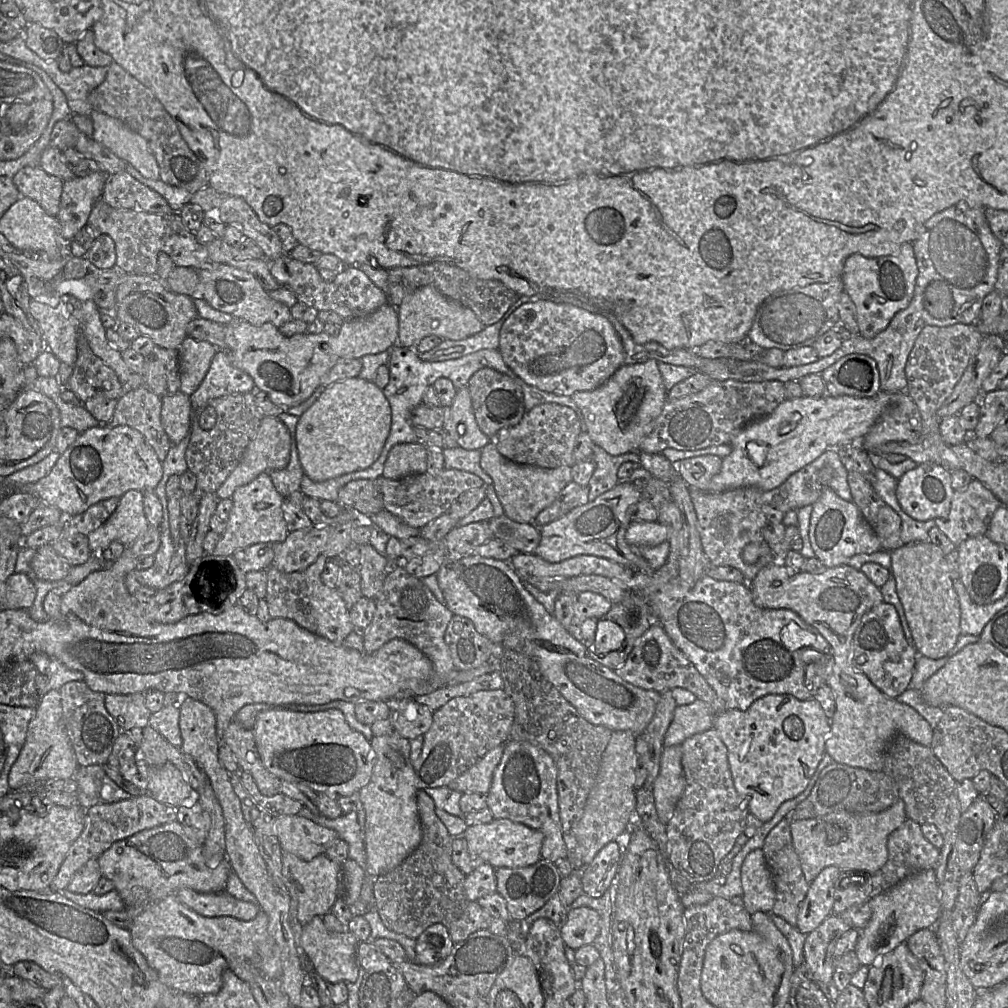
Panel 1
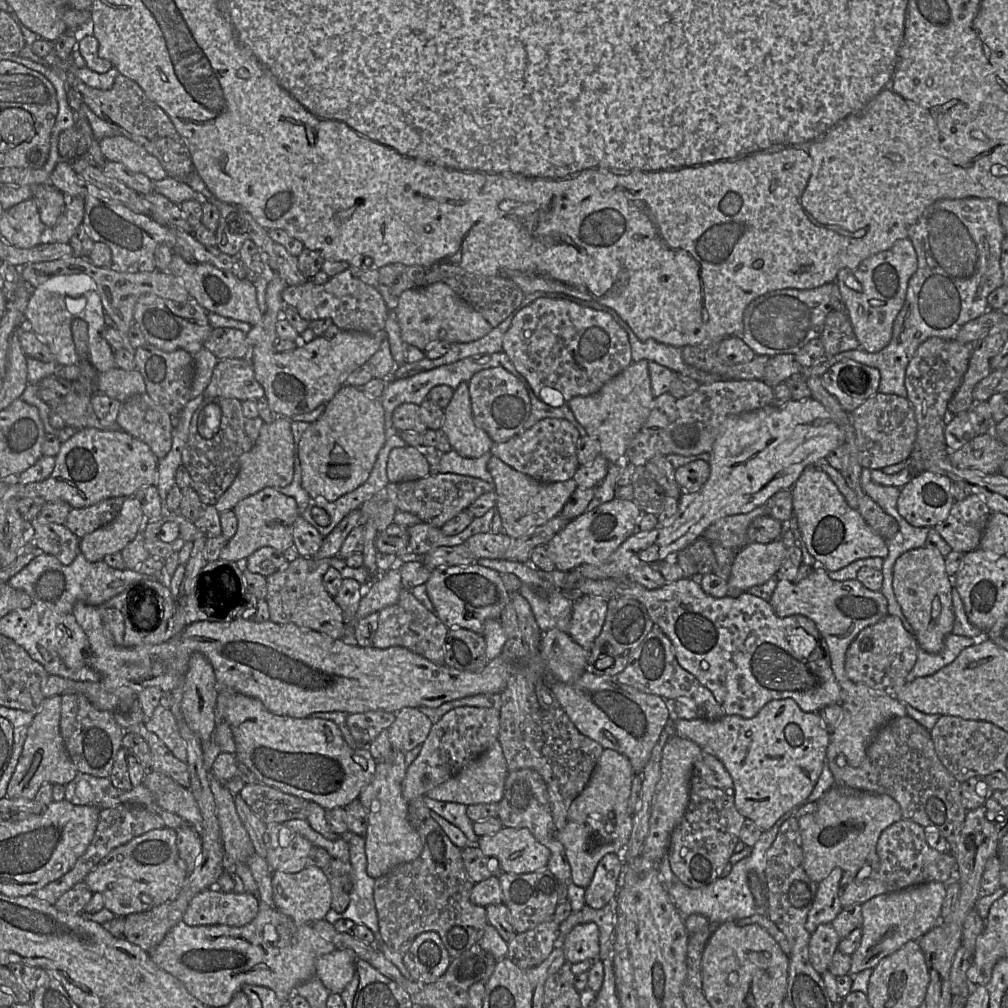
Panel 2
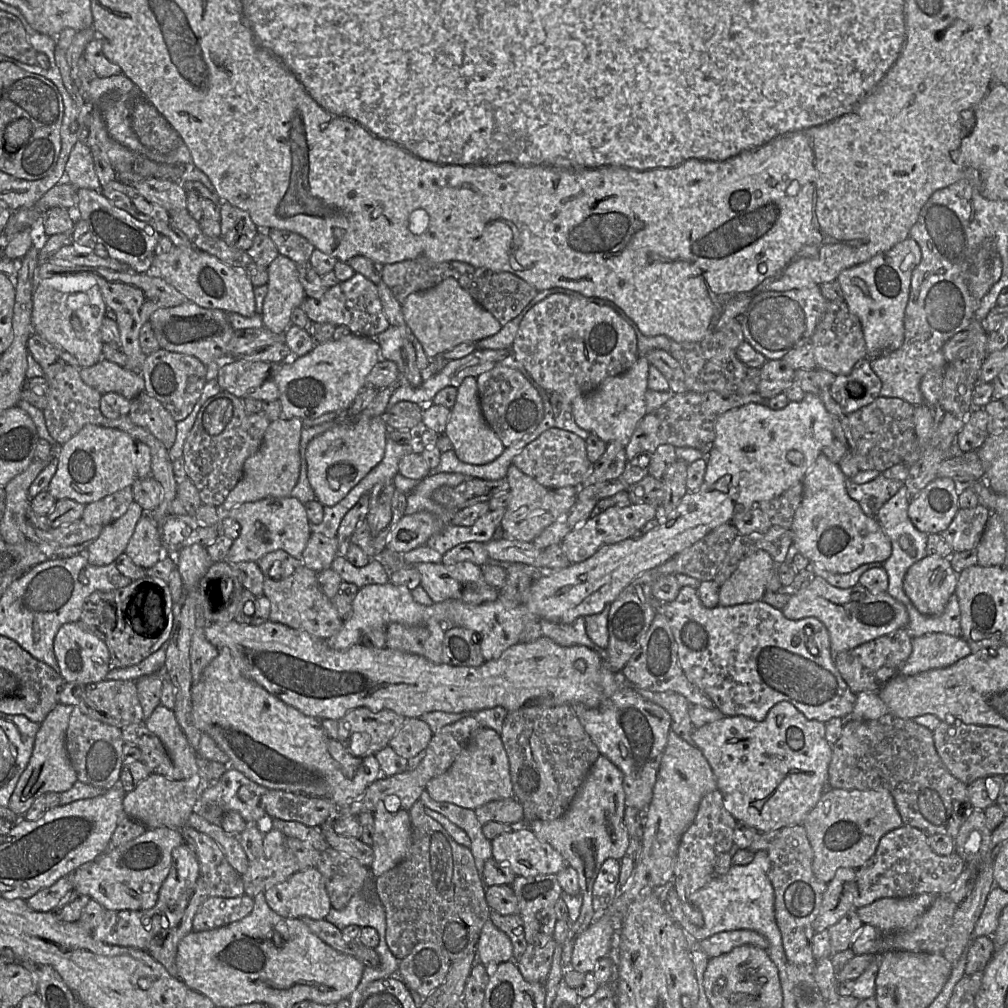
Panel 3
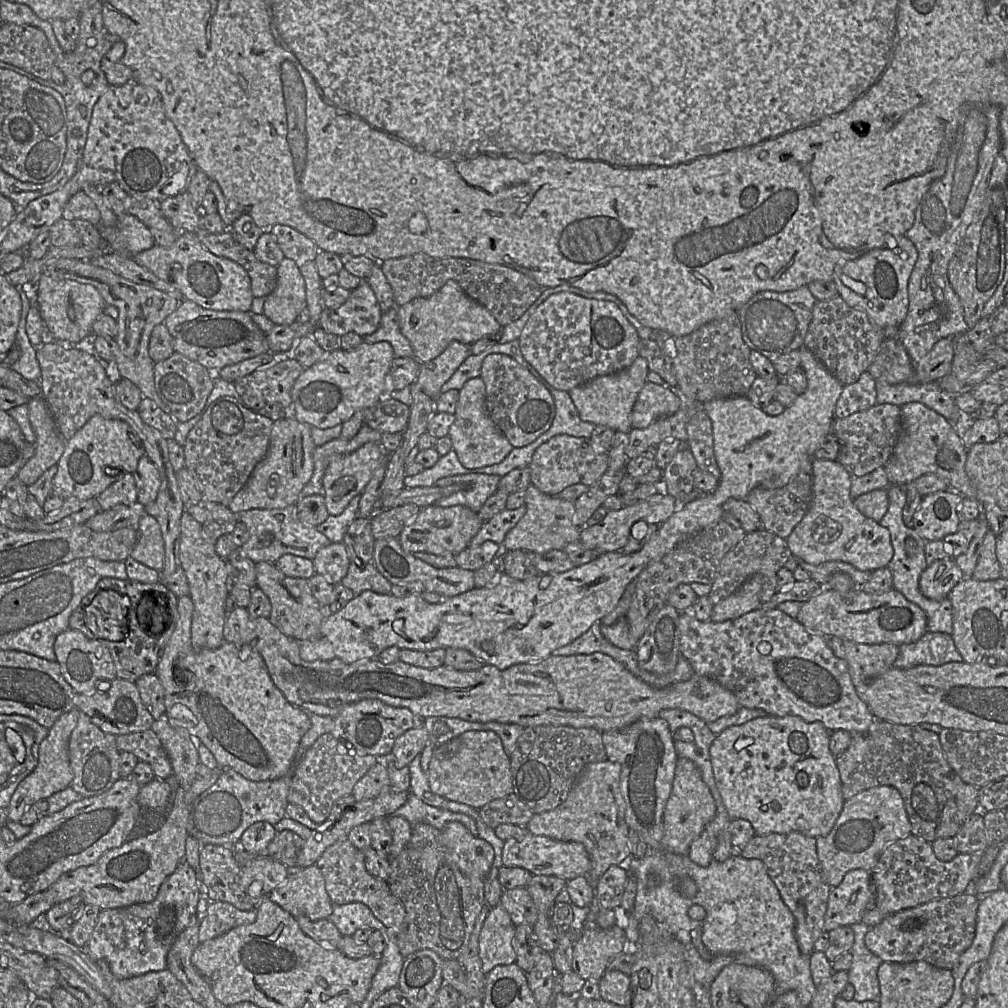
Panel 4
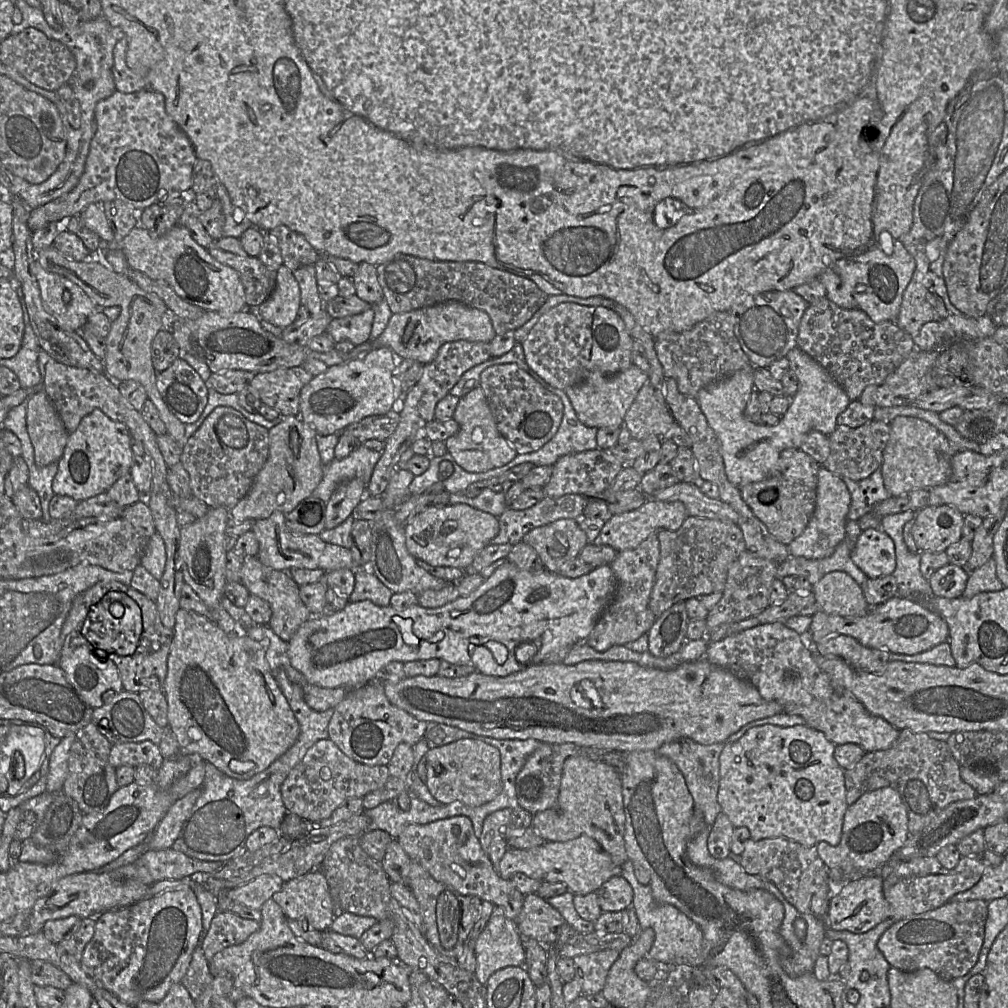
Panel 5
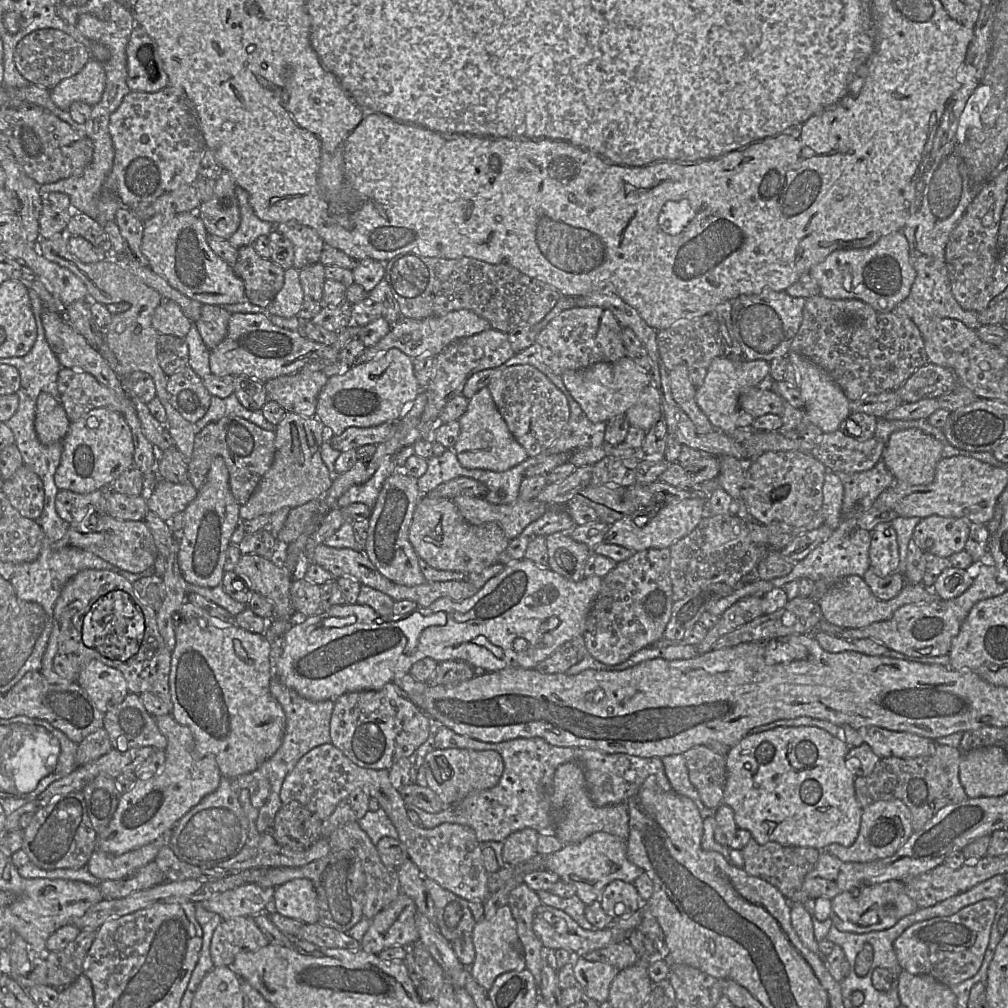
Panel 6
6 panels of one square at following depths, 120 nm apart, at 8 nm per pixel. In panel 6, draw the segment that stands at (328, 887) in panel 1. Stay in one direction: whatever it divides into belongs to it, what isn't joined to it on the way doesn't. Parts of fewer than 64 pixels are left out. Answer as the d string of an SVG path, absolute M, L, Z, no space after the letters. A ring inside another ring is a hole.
M309 879L290 880L275 888L273 897L280 915L305 924L319 922L317 893Z

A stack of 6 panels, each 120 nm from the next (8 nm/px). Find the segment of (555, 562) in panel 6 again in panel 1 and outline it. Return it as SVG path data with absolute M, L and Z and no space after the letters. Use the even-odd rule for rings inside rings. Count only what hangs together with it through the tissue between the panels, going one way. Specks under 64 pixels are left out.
M492 442L481 449L480 465L493 480L504 514L519 523L533 523L536 516L548 507L562 489L572 481L570 466L542 468L516 464L502 456Z

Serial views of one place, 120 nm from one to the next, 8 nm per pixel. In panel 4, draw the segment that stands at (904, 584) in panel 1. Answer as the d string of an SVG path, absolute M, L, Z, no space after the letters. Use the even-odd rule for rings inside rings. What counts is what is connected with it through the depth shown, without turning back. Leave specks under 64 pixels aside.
M954 559L936 560L926 567L919 579L921 593L932 600L948 598L952 588L964 578Z

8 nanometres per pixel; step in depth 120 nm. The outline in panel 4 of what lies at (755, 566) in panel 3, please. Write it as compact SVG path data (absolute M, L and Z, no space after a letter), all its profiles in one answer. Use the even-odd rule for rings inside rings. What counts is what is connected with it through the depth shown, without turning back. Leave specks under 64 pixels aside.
M754 574L735 592L714 605L710 620L713 622L724 622L736 619L752 610L760 608L762 586L762 576Z

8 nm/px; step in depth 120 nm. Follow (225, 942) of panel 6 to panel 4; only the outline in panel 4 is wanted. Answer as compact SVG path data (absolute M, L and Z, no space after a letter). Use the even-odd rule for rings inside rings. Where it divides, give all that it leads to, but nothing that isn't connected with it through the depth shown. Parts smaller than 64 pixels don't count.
M209 902L199 922L199 943L221 936L237 926L252 924L255 919L255 909L244 911L227 902Z

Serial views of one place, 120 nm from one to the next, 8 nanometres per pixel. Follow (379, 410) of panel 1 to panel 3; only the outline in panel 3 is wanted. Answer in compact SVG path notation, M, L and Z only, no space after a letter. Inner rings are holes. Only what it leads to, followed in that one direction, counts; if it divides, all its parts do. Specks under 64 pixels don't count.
M381 416L369 419L343 419L314 437L306 448L307 477L315 499L334 506L356 486L384 456L387 425Z

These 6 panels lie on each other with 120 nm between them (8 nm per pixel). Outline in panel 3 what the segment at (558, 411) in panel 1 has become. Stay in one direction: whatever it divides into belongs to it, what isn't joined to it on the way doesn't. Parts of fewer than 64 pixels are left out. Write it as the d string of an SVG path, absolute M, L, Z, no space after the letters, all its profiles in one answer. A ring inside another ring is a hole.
M560 428L544 431L513 458L512 464L541 485L553 489L565 486L580 487L592 467L587 457L585 440L571 431Z

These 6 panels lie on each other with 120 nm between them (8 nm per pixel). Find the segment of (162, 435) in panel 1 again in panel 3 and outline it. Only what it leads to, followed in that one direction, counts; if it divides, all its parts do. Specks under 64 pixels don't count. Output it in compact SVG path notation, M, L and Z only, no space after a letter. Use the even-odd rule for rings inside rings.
M144 391L131 400L128 417L135 425L153 434L167 450L173 446L176 421L163 405L147 392Z

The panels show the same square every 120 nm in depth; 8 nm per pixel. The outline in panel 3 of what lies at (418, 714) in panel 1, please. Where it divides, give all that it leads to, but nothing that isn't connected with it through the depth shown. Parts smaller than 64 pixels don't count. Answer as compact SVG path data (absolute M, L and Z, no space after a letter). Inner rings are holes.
M405 718L402 727L388 745L399 756L408 760L426 749L432 735L430 726L421 718Z

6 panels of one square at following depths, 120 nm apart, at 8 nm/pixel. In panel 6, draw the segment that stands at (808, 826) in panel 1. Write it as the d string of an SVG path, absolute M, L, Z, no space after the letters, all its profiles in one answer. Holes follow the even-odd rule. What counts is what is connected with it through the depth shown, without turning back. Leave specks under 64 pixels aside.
M876 801L863 809L859 833L851 846L832 843L825 851L842 862L872 862L891 857L907 842L913 832L911 812L902 801Z

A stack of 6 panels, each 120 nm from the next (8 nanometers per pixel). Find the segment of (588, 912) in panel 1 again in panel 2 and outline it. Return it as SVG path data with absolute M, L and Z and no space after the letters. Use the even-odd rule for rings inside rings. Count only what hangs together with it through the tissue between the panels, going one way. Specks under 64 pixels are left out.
M595 923L576 925L562 943L569 964L599 960L599 929Z

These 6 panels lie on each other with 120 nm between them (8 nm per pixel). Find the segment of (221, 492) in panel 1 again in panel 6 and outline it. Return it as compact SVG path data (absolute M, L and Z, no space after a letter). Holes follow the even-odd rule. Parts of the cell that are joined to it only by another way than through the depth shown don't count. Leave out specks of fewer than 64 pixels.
M286 412L275 426L275 453L271 468L263 476L249 500L240 506L241 521L262 515L271 516L283 508L296 508L312 500L321 500L333 480L321 457L324 425L316 417L302 417Z

